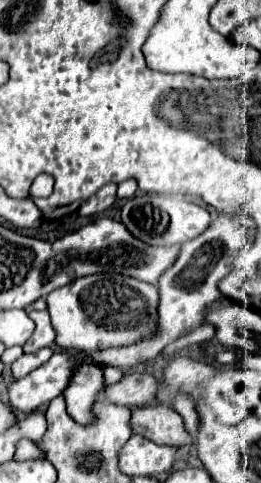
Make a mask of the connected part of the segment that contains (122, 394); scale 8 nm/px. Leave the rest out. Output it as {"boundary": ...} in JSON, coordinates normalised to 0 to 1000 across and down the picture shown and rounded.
{"boundary":[[[567,772],[475,776],[460,793],[406,801],[406,826],[475,843],[552,843],[605,830],[613,793]]]}

